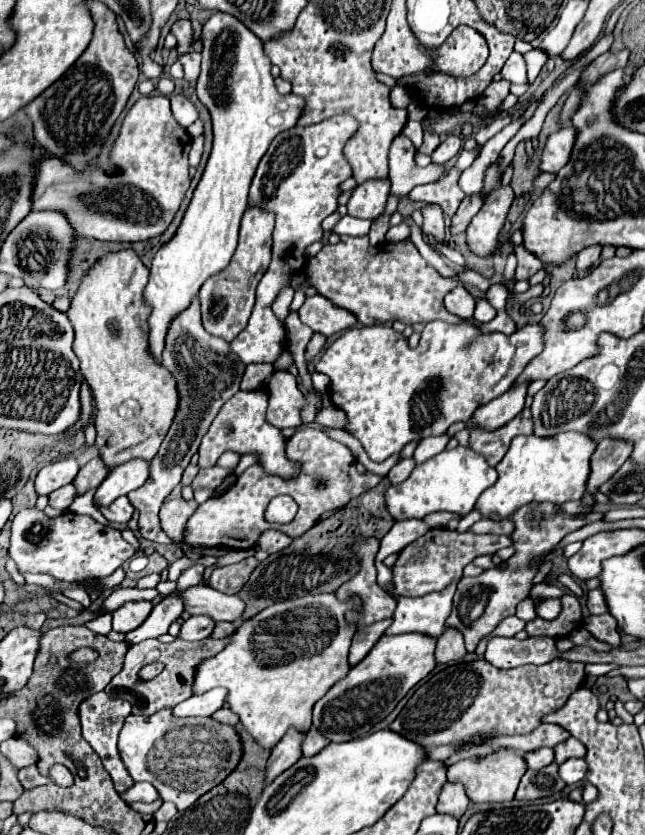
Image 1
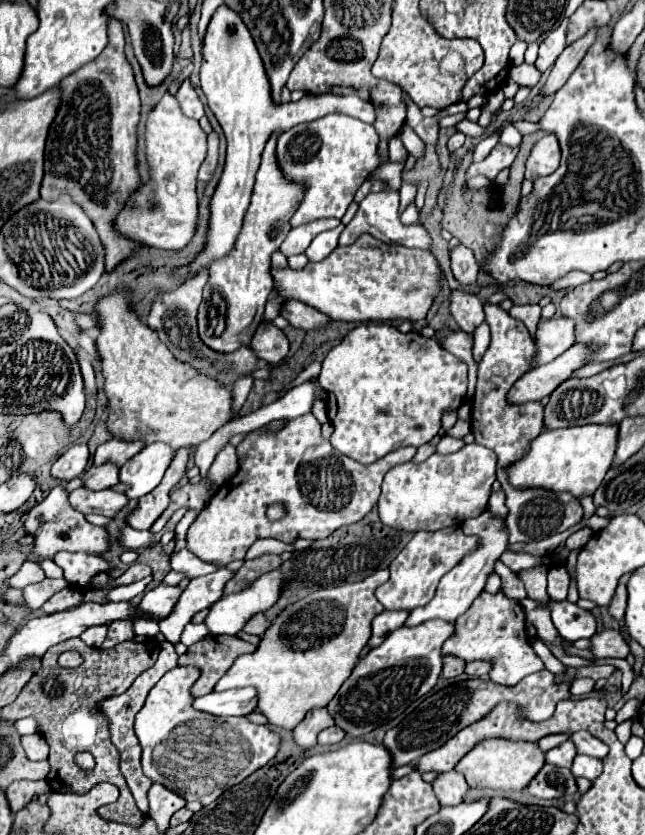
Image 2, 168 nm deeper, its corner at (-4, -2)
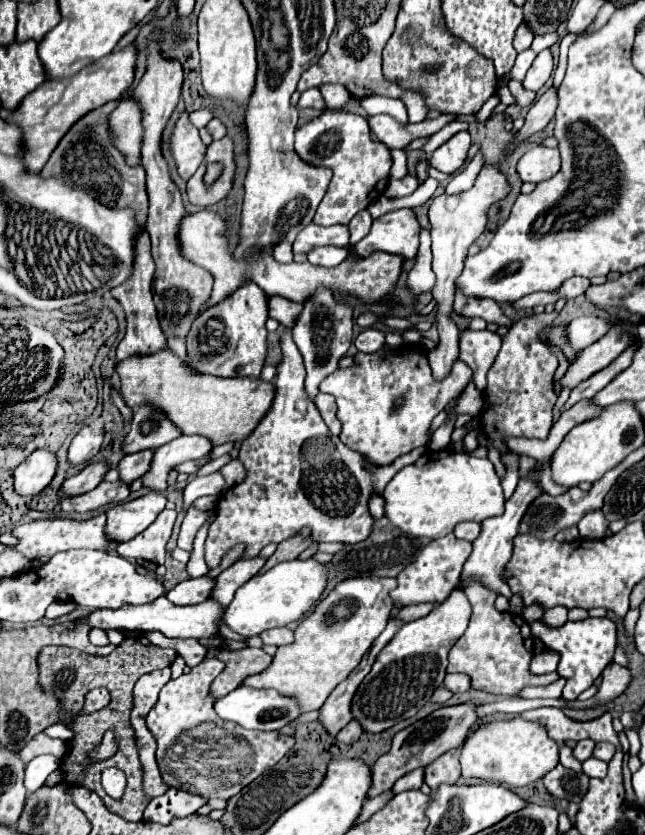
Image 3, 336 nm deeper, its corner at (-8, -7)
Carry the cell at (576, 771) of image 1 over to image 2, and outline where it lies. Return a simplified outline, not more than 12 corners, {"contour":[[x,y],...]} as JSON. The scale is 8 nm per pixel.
{"contour":[[578,755],[574,777],[594,779],[602,773],[602,761]]}

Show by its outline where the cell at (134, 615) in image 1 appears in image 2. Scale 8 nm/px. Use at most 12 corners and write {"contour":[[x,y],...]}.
{"contour":[[158,585],[144,593],[140,607],[168,617],[182,587]]}

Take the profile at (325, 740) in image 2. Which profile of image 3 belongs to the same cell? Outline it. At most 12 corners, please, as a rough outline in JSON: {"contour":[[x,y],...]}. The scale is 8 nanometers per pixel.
{"contour":[[356,720],[336,734],[336,740],[352,744],[362,734]]}

